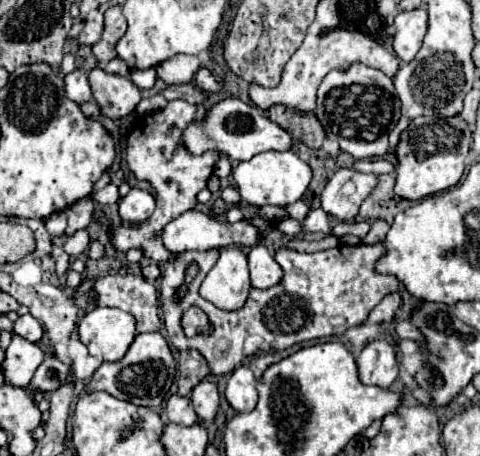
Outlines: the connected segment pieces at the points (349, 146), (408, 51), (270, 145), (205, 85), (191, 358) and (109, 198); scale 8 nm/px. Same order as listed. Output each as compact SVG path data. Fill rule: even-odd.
M353 63L347 69L333 69L325 75L317 91L315 117L323 125L327 139L339 143L341 151L355 159L383 157L389 151L389 133L397 125L401 103L393 81L363 63Z
M425 7L399 13L395 17L395 27L397 27L397 33L393 37L393 49L403 63L409 63L421 49L421 43L427 31Z
M223 99L215 103L207 117L201 123L191 123L183 133L183 145L193 153L199 155L203 151L215 149L219 153L225 153L229 159L235 161L249 161L253 155L263 151L289 151L293 149L293 137L281 129L277 123L273 123L263 109L255 105L247 105L241 99Z
M199 69L195 75L195 83L199 89L207 91L208 94L216 93L222 88L222 84L207 71L207 69Z
M185 349L179 355L179 395L181 397L189 397L191 389L203 381L203 377L209 375L209 367L205 363L205 359L193 351L193 349Z
M107 185L105 189L97 191L97 193L93 195L93 199L99 201L99 203L103 203L103 205L111 205L113 201L119 201L119 191L117 191L115 185Z

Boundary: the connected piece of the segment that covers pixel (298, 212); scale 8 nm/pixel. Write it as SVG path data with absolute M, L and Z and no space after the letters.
M293 203L293 207L285 207L285 211L293 217L293 219L297 219L297 221L303 221L307 215L309 215L309 211L311 211L311 207L307 205L307 203Z

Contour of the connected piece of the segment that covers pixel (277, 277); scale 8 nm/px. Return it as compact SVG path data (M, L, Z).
M265 245L251 247L249 255L249 271L251 271L251 285L257 289L269 289L281 281L281 267L269 255Z

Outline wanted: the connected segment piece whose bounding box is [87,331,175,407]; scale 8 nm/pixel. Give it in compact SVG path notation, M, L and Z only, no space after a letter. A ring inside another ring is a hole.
M159 331L139 333L129 347L127 355L117 363L103 363L91 377L87 389L89 391L105 391L117 399L129 401L133 405L143 407L159 407L165 397L167 379L171 379L171 371L175 371L175 361L171 349Z

